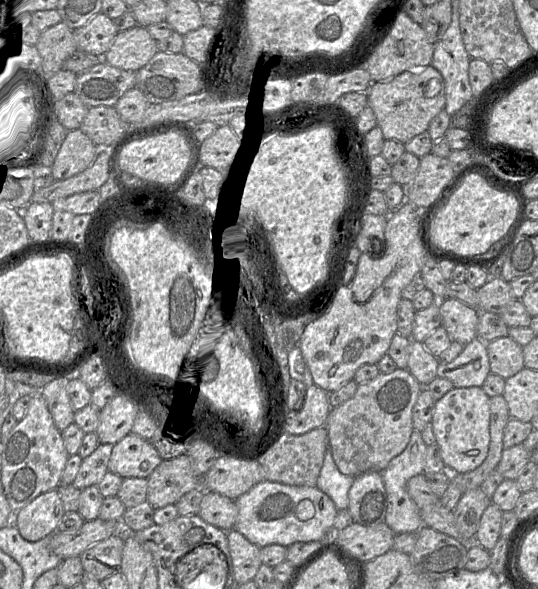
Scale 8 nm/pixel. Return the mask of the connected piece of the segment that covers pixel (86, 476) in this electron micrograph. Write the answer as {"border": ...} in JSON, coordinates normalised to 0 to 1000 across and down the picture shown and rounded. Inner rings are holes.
{"border":[[[186,752],[175,767],[152,779],[147,800],[134,820],[138,827],[154,832],[186,820],[201,801],[201,784],[210,757],[204,752]]]}

